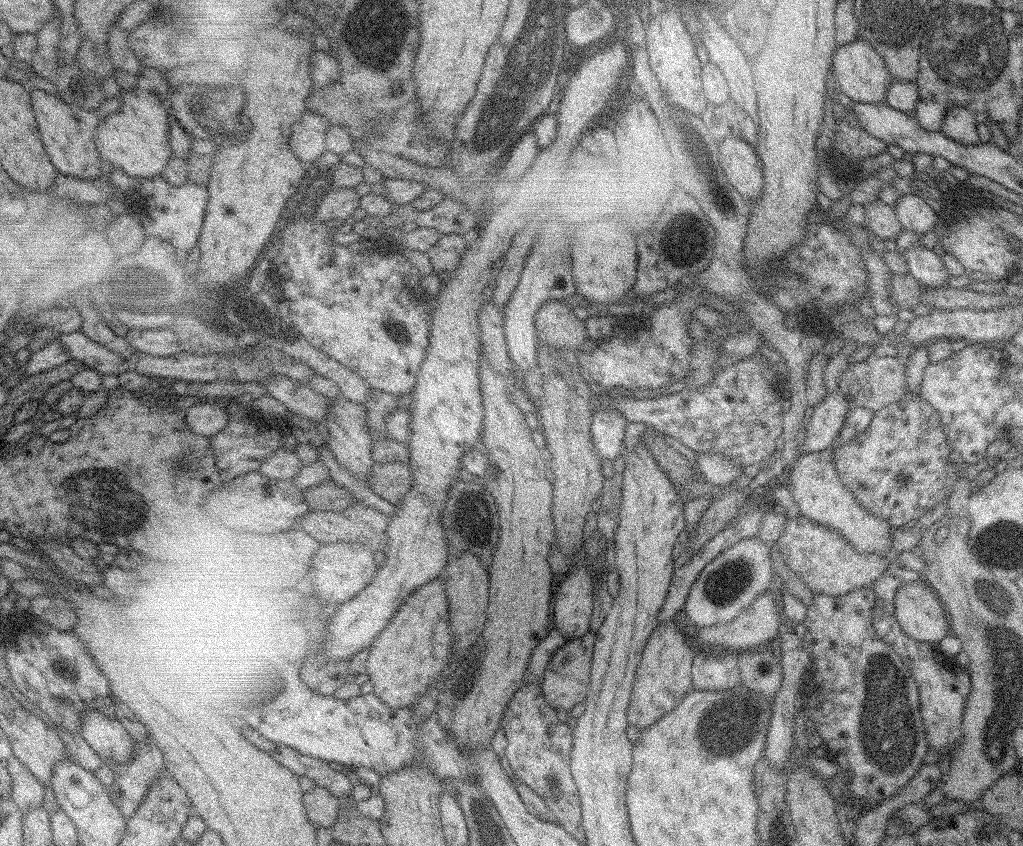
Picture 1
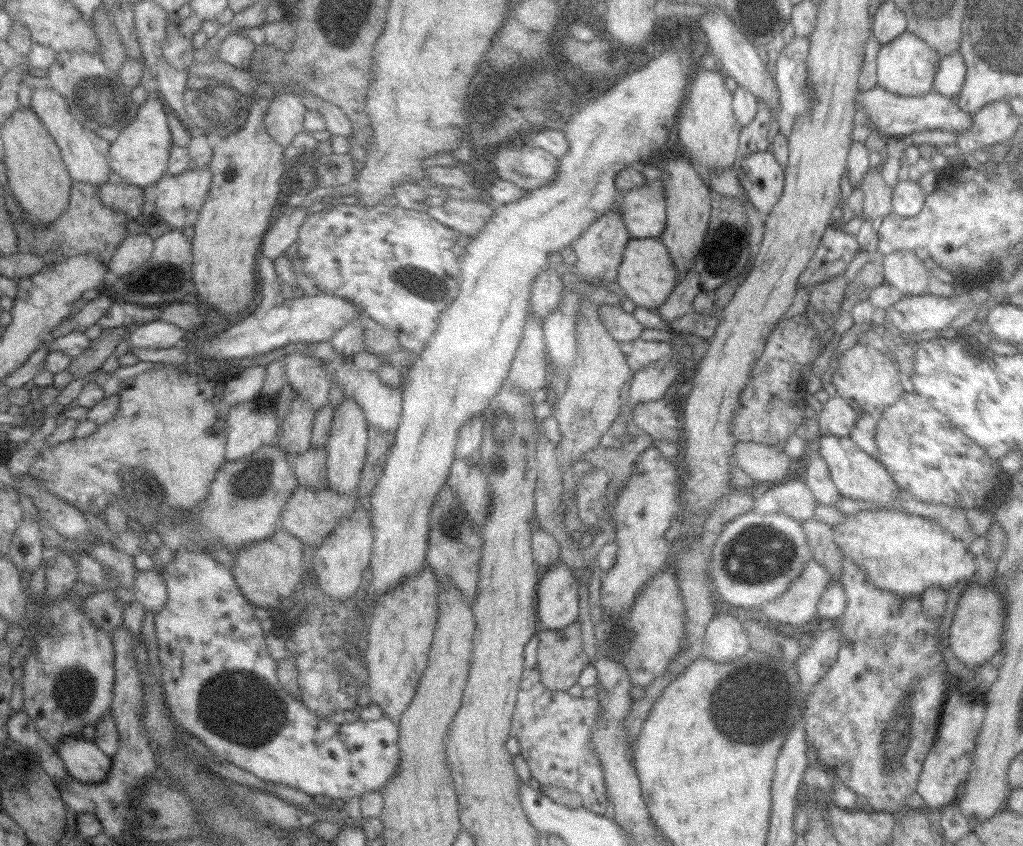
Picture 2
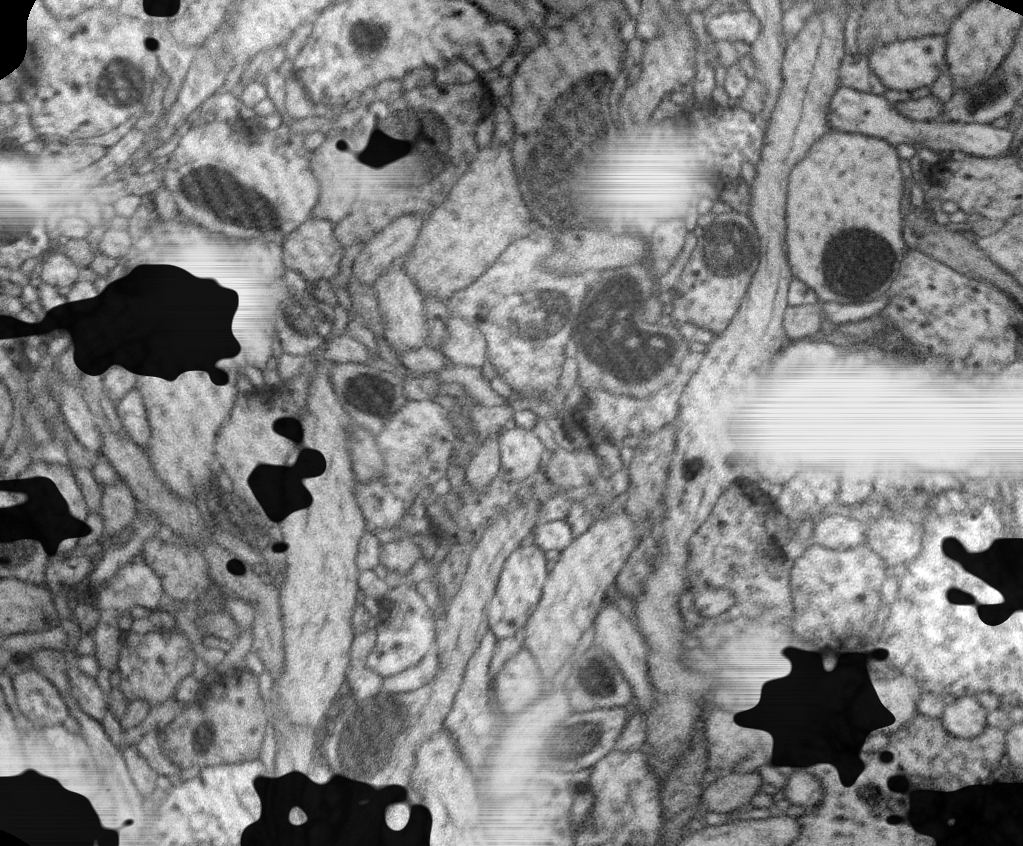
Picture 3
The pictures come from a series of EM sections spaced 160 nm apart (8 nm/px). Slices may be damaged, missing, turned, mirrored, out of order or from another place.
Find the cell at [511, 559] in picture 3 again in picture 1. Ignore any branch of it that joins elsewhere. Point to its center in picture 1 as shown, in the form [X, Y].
[604, 260]

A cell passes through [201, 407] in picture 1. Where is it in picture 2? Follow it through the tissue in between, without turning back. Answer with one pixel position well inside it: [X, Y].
[248, 385]

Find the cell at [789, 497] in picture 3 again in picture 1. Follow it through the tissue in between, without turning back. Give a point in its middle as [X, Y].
[812, 480]

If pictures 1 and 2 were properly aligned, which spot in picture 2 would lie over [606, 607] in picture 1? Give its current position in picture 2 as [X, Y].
[594, 583]

